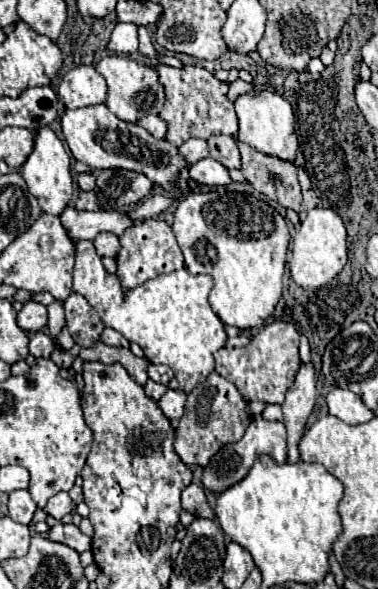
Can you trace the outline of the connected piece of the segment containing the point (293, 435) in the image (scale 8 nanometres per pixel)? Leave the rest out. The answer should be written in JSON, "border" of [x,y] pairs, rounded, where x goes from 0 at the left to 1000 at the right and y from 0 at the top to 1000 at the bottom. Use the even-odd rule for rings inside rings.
{"border":[[[799,618],[772,659],[757,666],[746,699],[751,723],[762,733],[762,778],[757,784],[788,784],[788,750],[804,737],[810,713],[836,686],[836,655],[831,655],[831,625],[825,618]]]}

